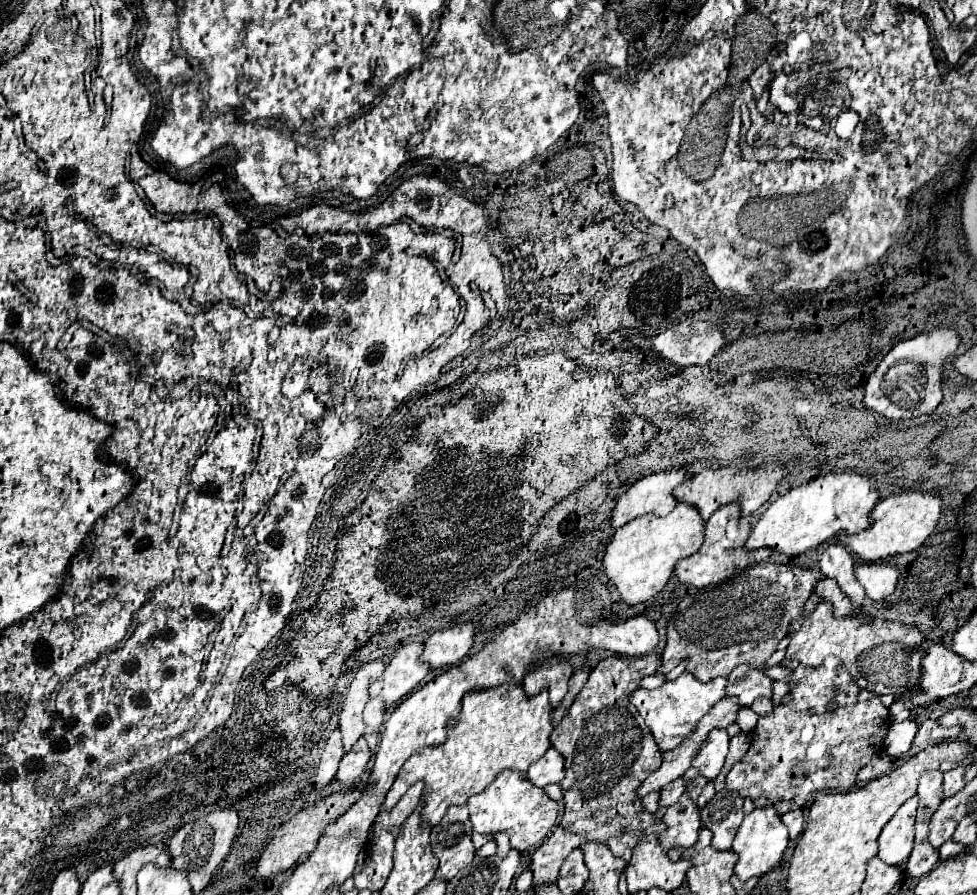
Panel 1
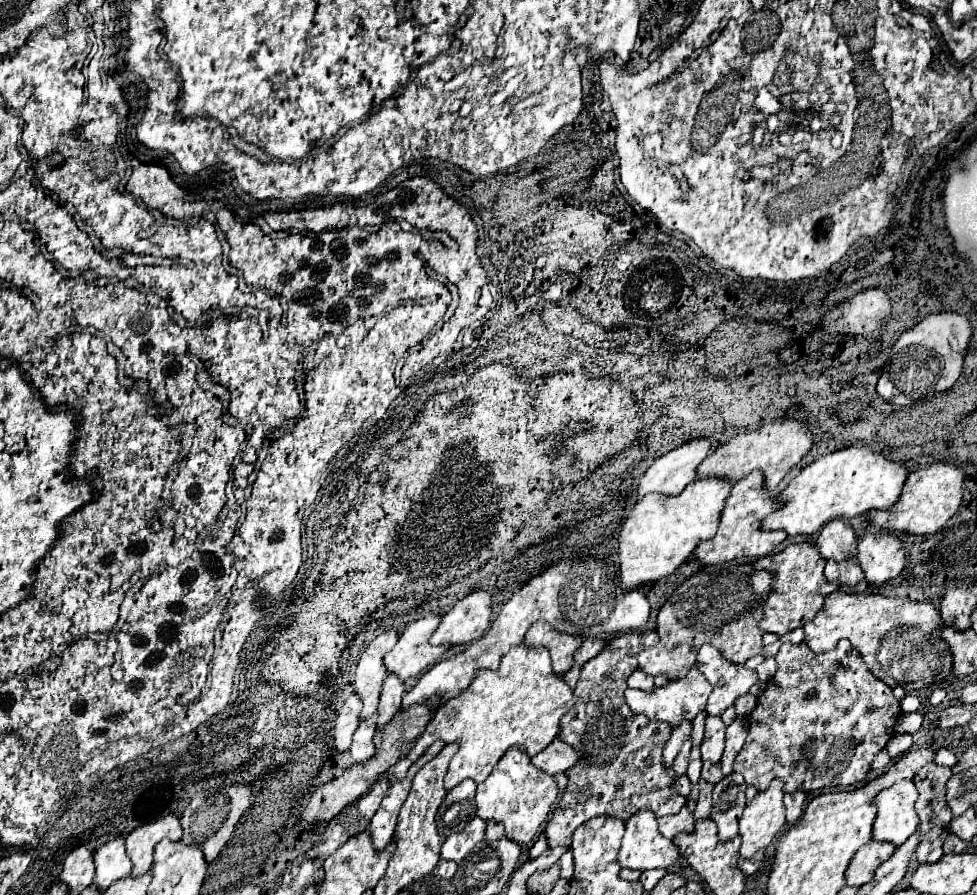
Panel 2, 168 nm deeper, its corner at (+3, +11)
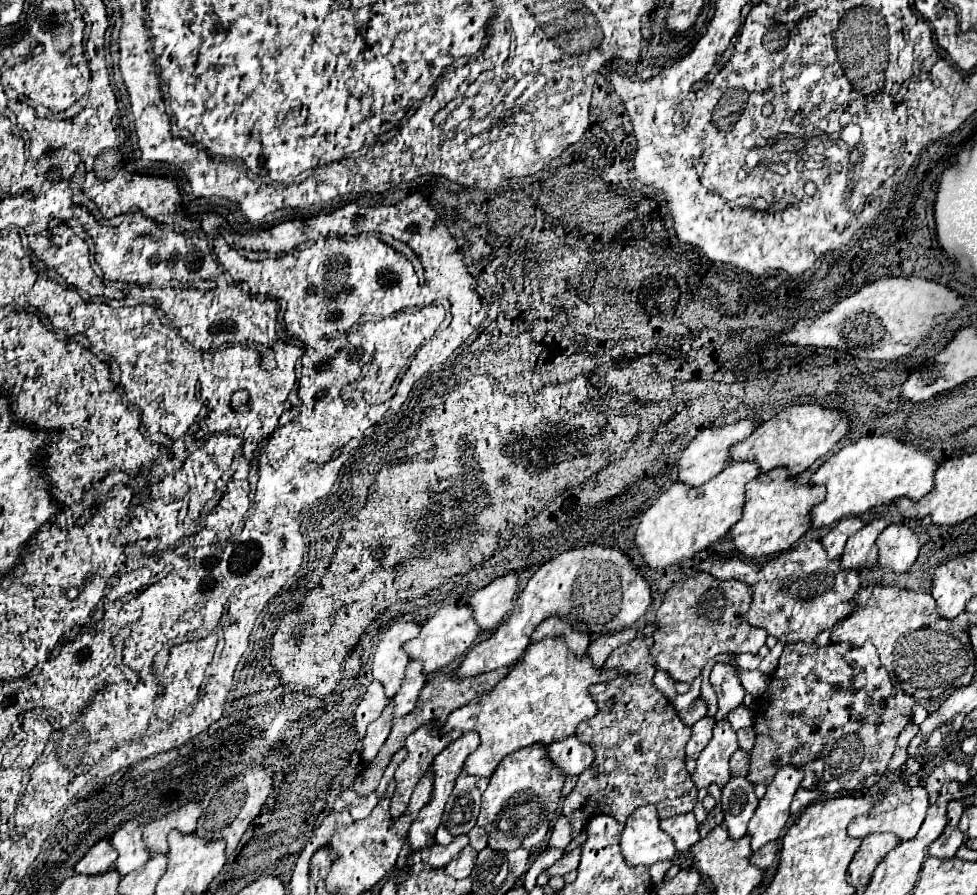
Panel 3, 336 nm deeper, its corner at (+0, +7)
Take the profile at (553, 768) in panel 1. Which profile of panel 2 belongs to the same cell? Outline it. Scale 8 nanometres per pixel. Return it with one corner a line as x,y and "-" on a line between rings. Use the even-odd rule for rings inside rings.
555,738
545,750
541,750
537,756
531,758
531,762
535,764
535,768
547,772
549,776
559,774
559,772
565,772
577,760
579,760
579,756
575,754
575,750
571,746
567,746
559,738

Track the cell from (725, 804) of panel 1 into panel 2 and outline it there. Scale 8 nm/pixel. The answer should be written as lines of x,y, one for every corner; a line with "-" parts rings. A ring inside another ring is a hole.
733,772
713,788
711,820
717,824
721,840
729,840
737,834
739,818
745,808
745,786
743,776

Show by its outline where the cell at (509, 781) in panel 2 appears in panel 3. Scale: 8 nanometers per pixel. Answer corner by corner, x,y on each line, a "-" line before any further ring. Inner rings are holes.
544,744
518,748
504,756
492,774
486,792
482,794
482,810
476,822
488,834
488,848
506,852
536,848
552,830
552,822
562,814
560,792
564,782
564,772
550,764

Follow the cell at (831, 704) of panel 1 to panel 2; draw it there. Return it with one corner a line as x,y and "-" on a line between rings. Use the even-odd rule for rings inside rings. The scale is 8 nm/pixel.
841,640
835,650
825,654
811,652
803,642
787,642
779,648
775,660
777,672
757,698
757,708
749,716
749,736
735,758
733,770
743,774
745,782
759,792
765,790
773,778
785,782
785,792
845,788
865,780
875,754
885,748
901,716
899,700
891,688
869,672
859,652
853,650
847,640

